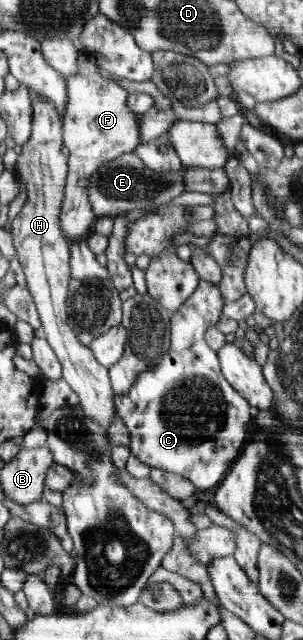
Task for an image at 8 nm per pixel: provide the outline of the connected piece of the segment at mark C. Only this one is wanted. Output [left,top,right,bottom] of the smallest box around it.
[113,280,255,490]

